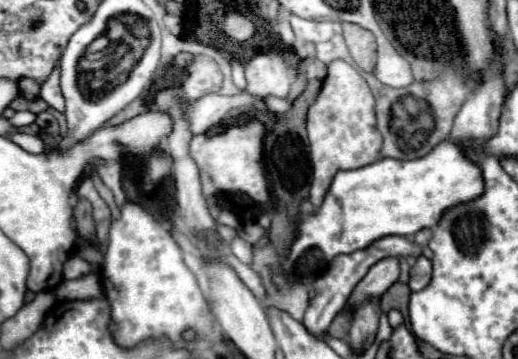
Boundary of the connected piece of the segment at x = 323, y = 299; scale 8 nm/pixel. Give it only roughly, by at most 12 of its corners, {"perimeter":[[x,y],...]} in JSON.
{"perimeter":[[407,236],[337,256],[315,282],[307,332],[323,338],[355,284],[383,258],[417,258]]}

